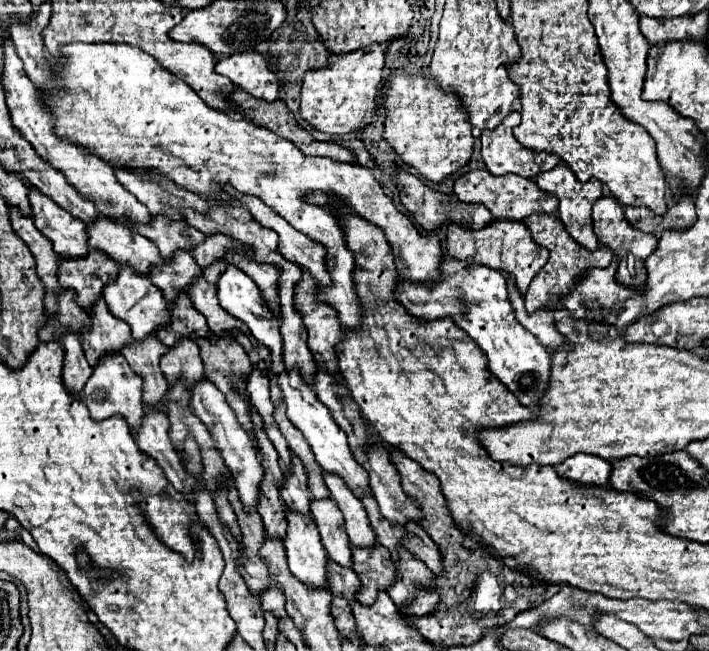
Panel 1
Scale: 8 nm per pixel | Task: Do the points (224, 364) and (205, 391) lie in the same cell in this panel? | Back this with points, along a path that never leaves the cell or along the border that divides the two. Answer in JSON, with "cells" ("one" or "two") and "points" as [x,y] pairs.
{"cells":"two","points":[[206,379],[211,380],[223,392],[227,404],[231,405],[239,424],[245,432],[249,433],[251,440],[254,441]]}

